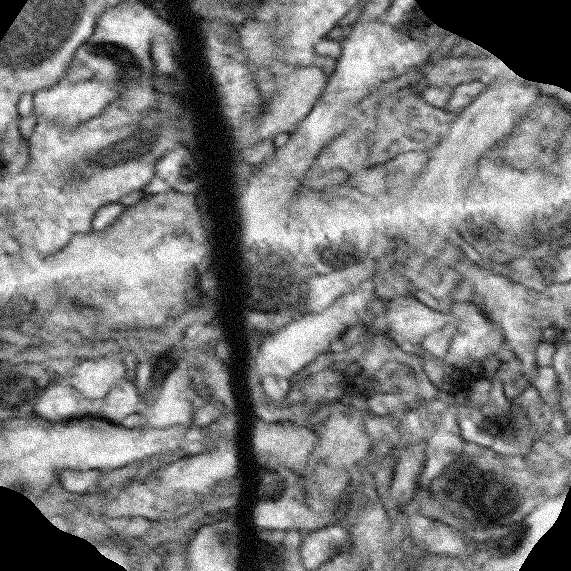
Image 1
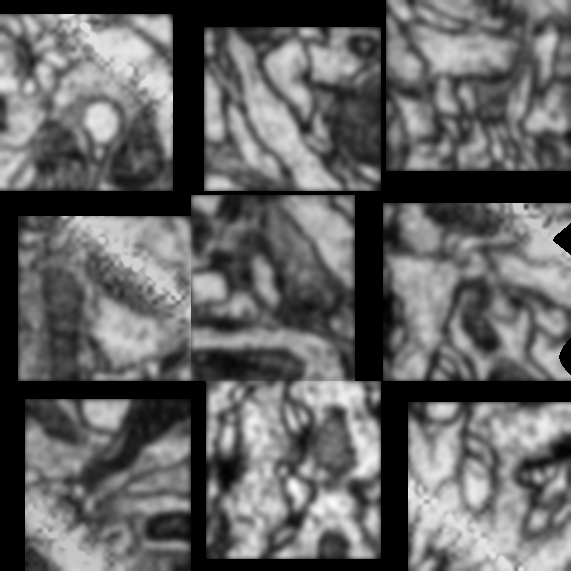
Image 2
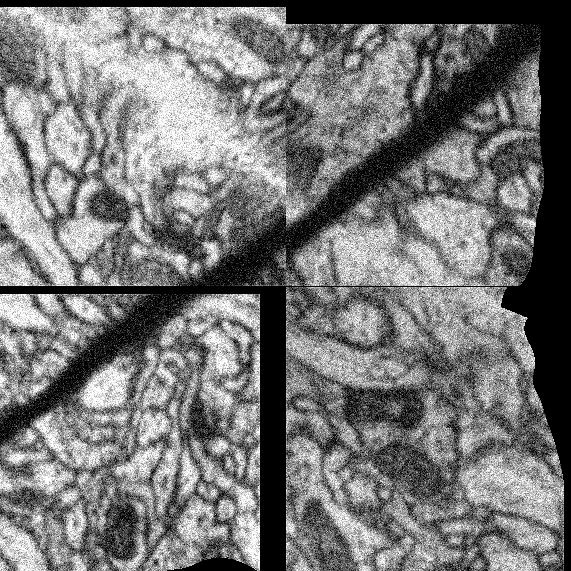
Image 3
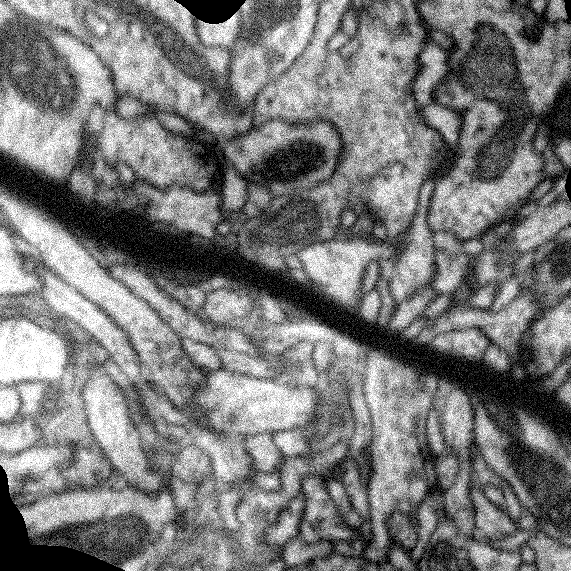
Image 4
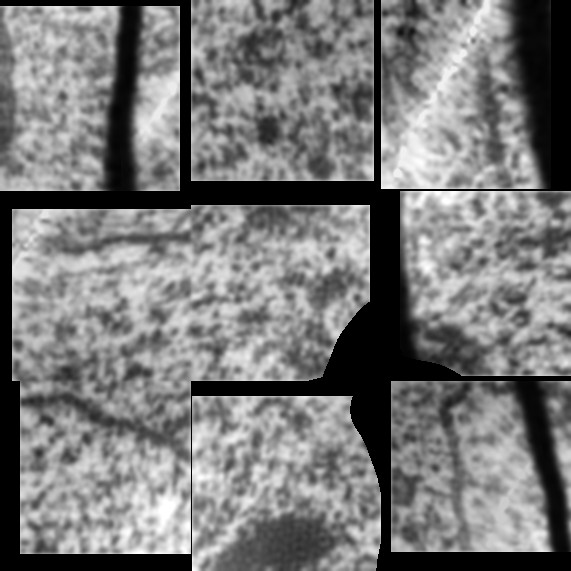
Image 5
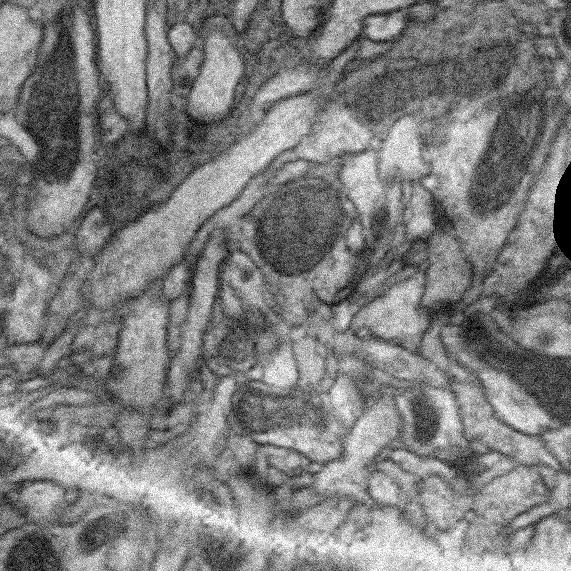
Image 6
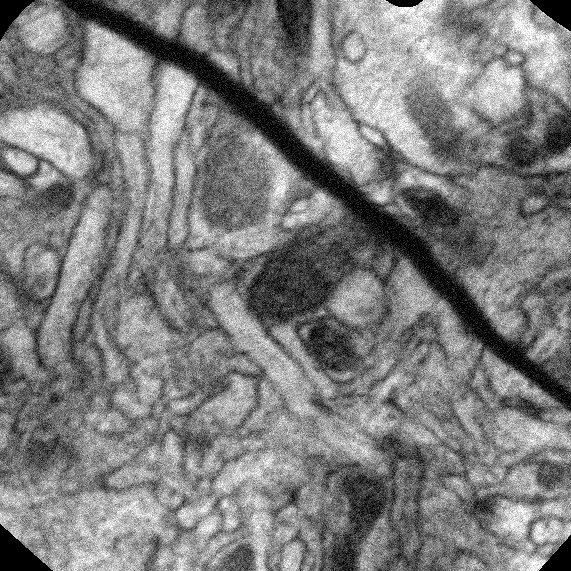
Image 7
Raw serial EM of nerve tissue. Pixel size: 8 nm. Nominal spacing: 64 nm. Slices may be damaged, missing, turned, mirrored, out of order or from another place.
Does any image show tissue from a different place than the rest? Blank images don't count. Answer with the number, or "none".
5

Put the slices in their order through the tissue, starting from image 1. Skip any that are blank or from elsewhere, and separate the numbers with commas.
1, 3, 7, 4, 2, 6

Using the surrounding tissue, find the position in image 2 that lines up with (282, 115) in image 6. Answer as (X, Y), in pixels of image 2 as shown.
(267, 134)

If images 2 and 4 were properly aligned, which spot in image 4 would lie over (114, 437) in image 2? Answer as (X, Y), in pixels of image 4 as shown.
(222, 58)

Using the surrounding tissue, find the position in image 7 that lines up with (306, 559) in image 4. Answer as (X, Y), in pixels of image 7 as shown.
(124, 488)

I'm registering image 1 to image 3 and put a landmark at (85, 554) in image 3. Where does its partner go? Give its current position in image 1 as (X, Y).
(484, 546)

